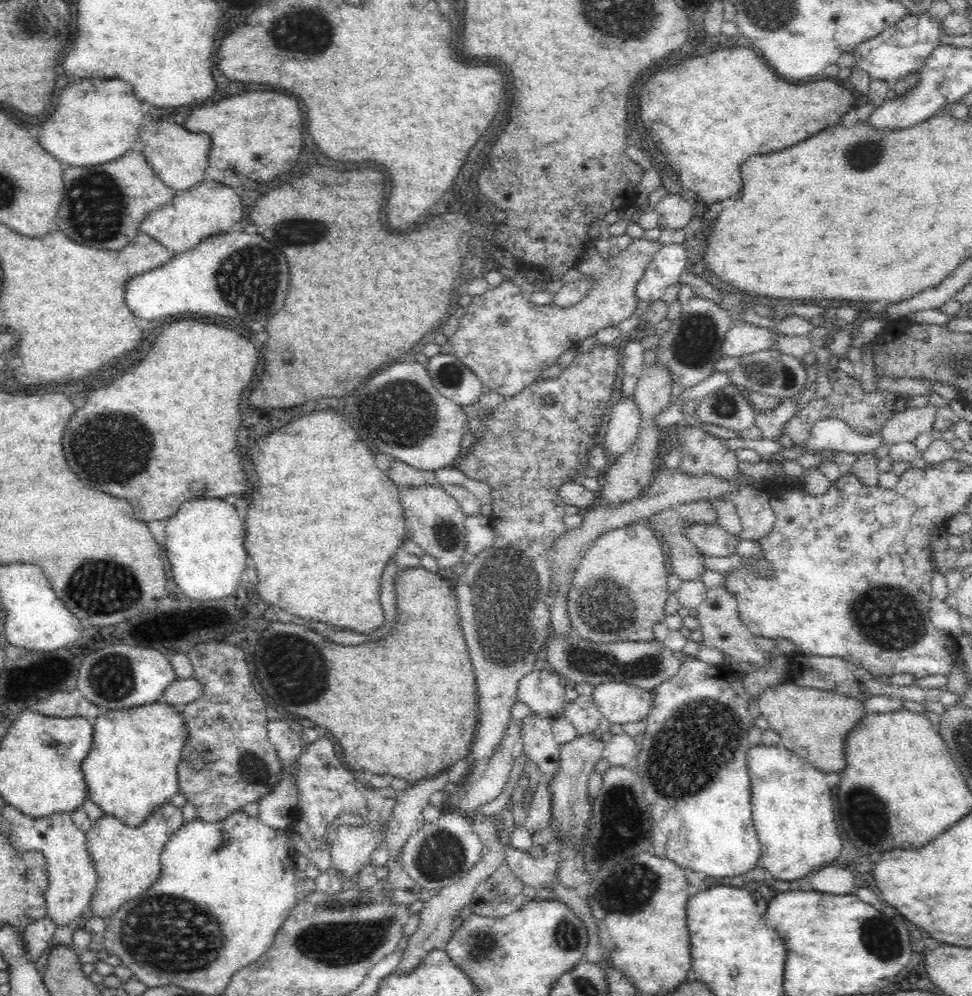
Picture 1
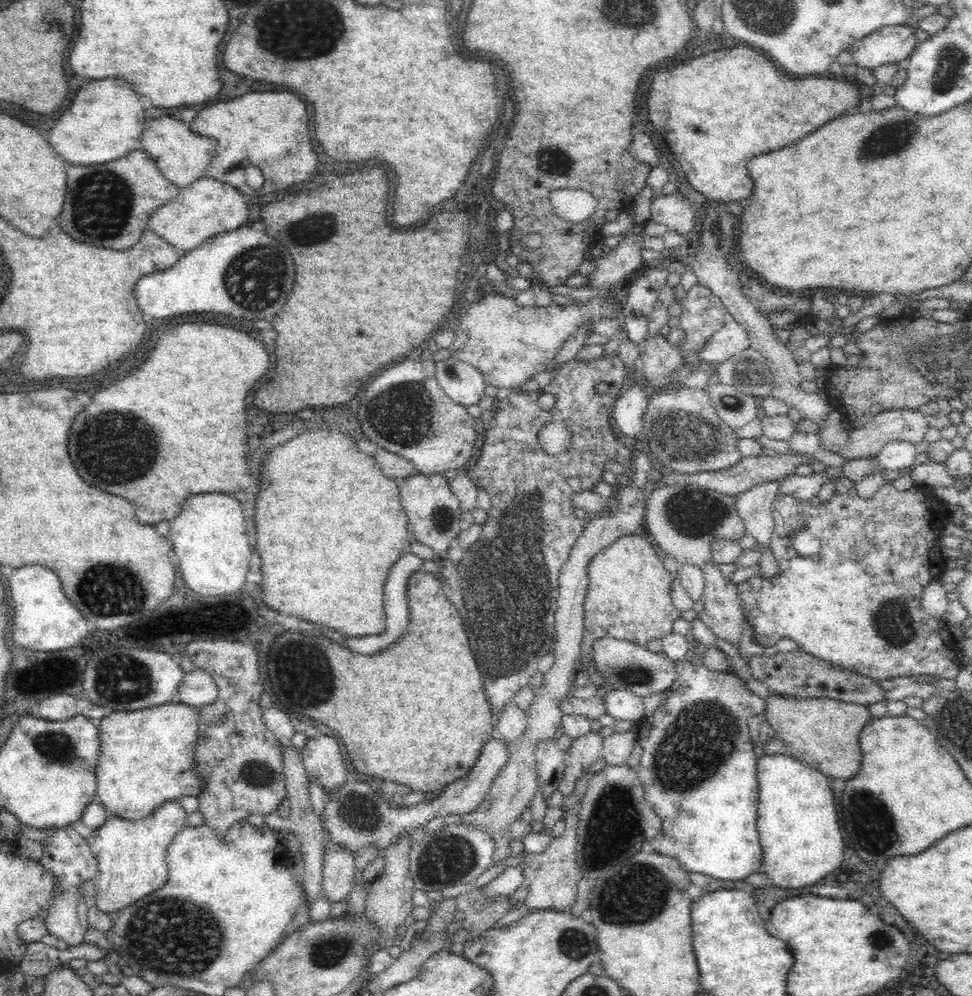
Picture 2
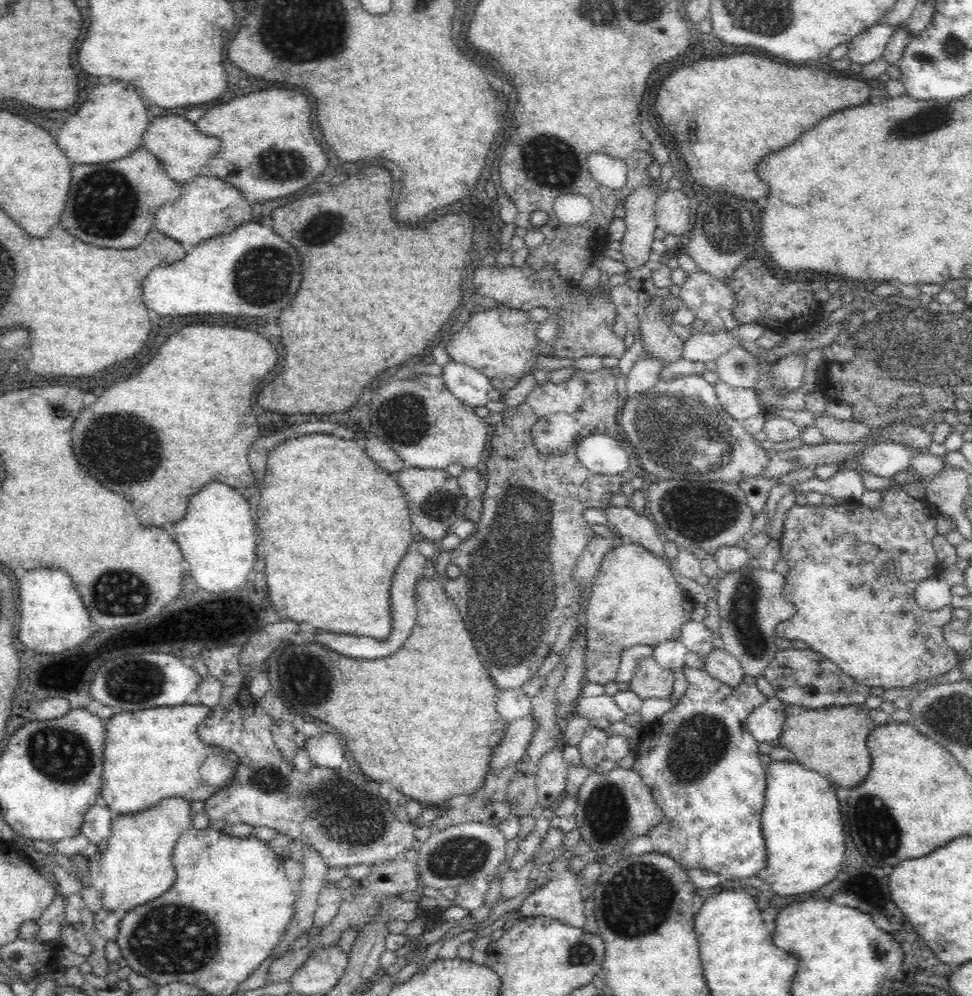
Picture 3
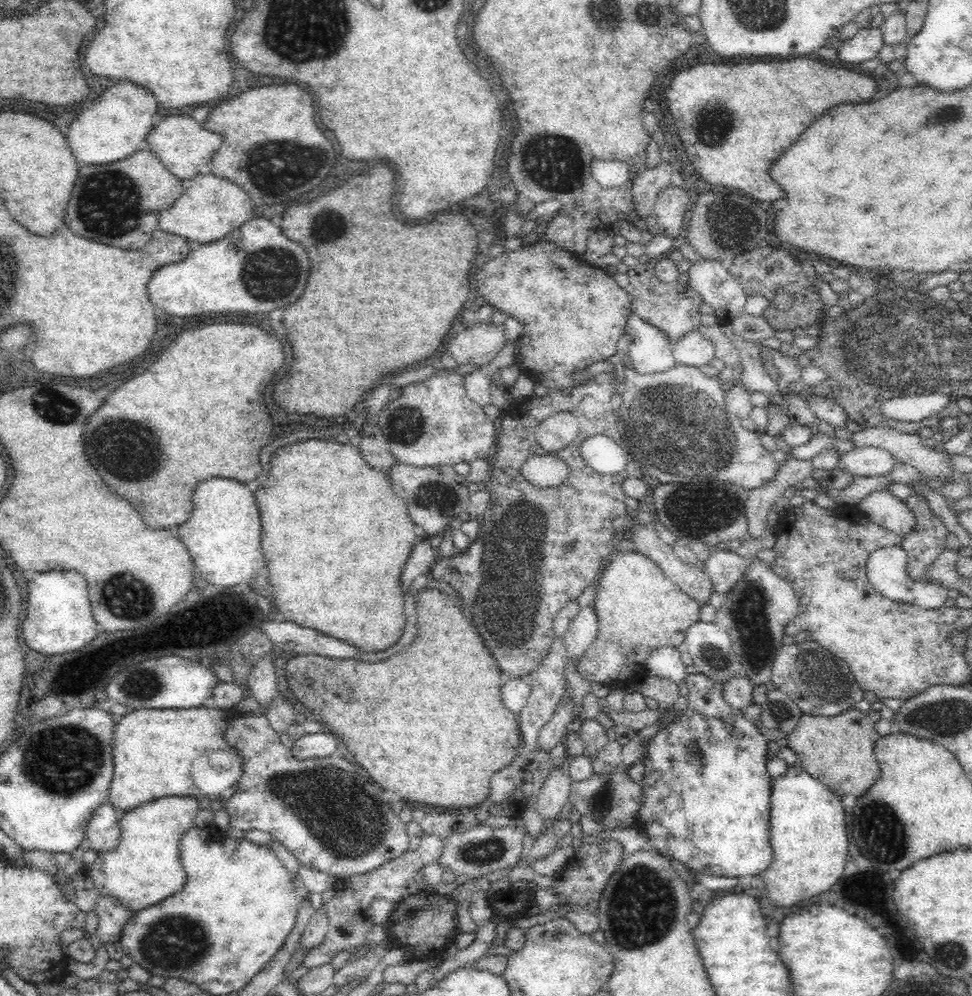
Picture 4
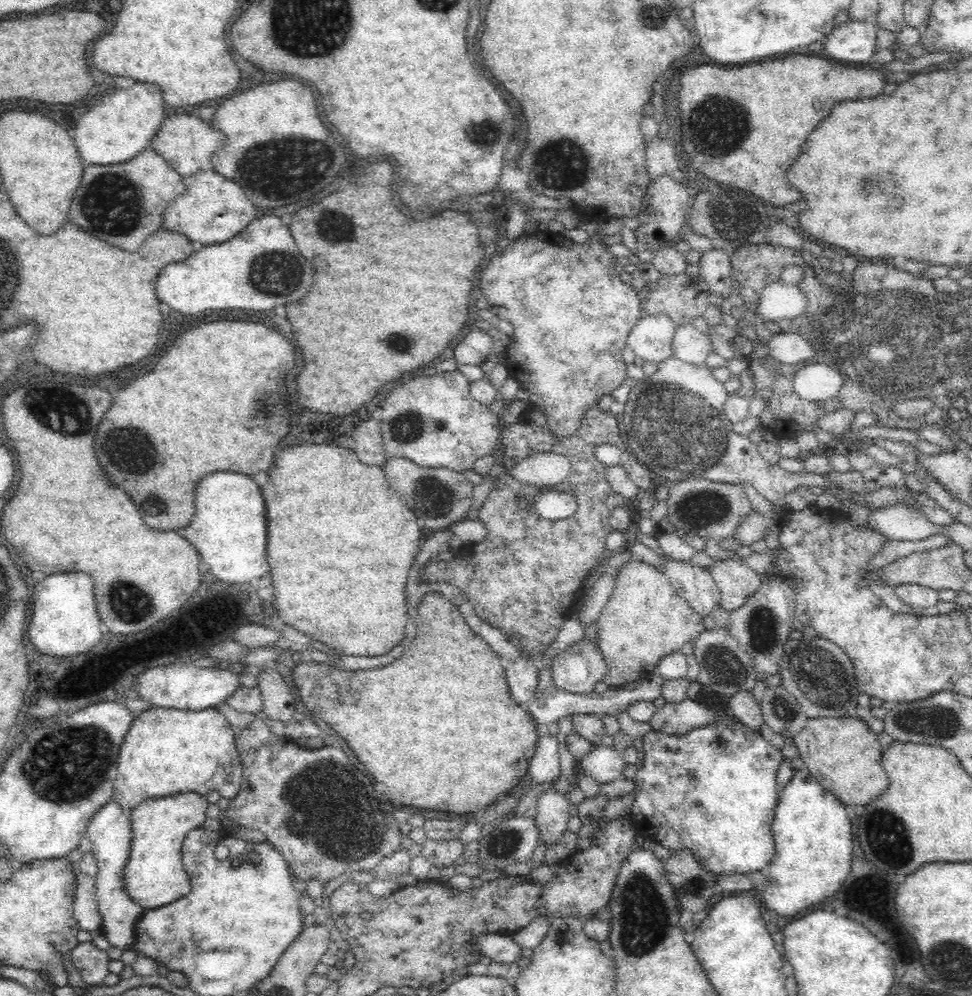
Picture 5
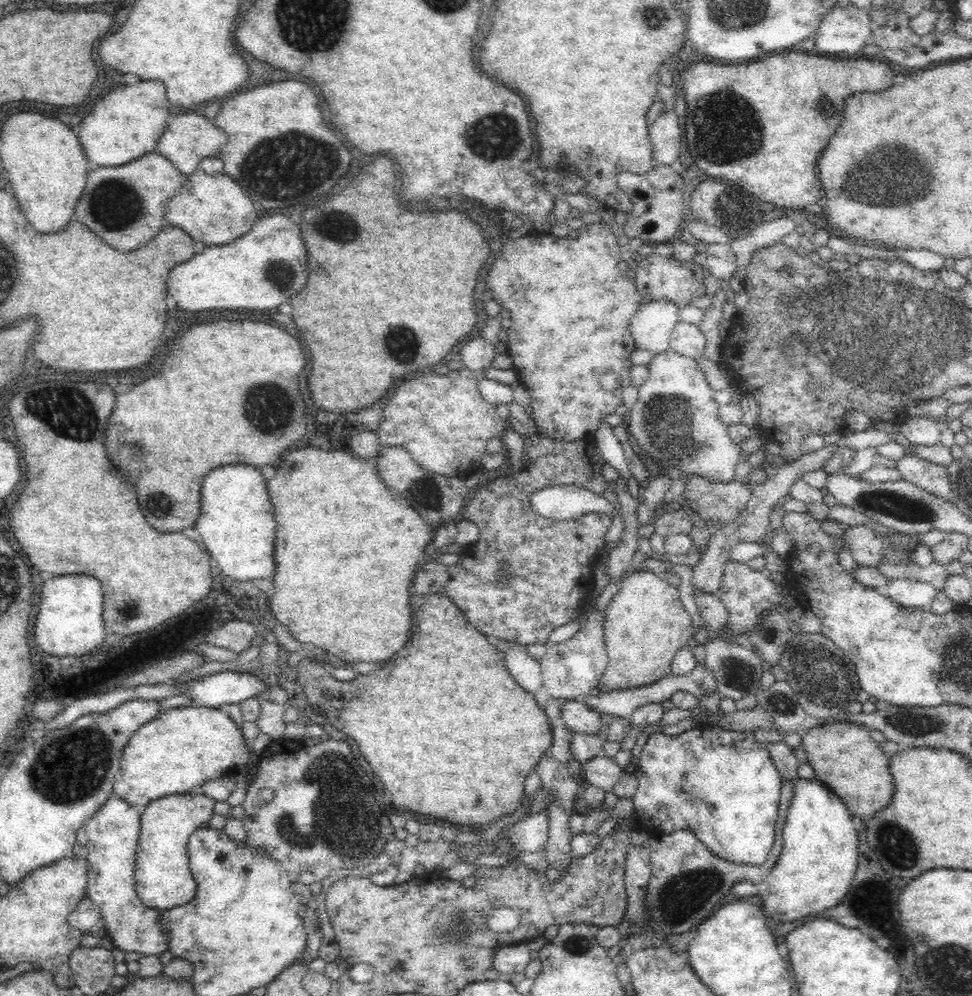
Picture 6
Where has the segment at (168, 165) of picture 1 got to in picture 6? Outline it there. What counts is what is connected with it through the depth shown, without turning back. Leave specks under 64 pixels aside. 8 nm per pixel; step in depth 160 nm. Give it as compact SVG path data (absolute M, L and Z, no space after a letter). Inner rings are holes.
M184 112L170 116L172 116L170 122L166 124L166 130L156 144L158 144L158 152L168 158L182 174L189 175L198 170L198 165L204 158L217 156L228 142L226 133L205 116L184 114Z

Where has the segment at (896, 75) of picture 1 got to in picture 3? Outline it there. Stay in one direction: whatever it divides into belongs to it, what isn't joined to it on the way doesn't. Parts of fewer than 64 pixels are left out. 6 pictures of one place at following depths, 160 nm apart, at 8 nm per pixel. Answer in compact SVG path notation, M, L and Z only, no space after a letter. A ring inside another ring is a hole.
M887 22L873 24L860 34L857 34L848 44L847 58L863 65L878 60L883 56L886 45L895 33L896 26Z

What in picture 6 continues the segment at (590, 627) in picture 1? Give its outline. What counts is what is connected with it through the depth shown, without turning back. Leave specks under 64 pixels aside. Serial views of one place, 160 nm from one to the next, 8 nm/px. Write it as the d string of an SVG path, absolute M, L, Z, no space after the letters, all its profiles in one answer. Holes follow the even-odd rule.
M644 568L630 572L623 578L620 588L603 611L605 649L609 661L597 686L600 692L610 692L618 688L638 688L671 673L670 660L680 648L687 646L688 638L692 636L692 621L678 594L677 587L669 583L664 576Z

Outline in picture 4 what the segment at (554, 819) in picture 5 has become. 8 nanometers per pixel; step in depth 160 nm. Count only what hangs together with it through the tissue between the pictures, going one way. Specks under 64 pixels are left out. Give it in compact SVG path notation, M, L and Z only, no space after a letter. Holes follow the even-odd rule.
M551 766L534 806L543 820L556 818L560 814L562 807L568 803L572 782L568 770L561 766Z

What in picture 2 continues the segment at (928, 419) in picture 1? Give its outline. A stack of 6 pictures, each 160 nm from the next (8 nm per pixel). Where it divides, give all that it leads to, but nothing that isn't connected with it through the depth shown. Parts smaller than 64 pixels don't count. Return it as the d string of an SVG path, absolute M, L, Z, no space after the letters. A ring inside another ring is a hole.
M918 410L882 412L863 428L851 429L850 444L839 454L851 460L875 456L888 442L898 440L915 446L925 440L928 429L928 419Z

